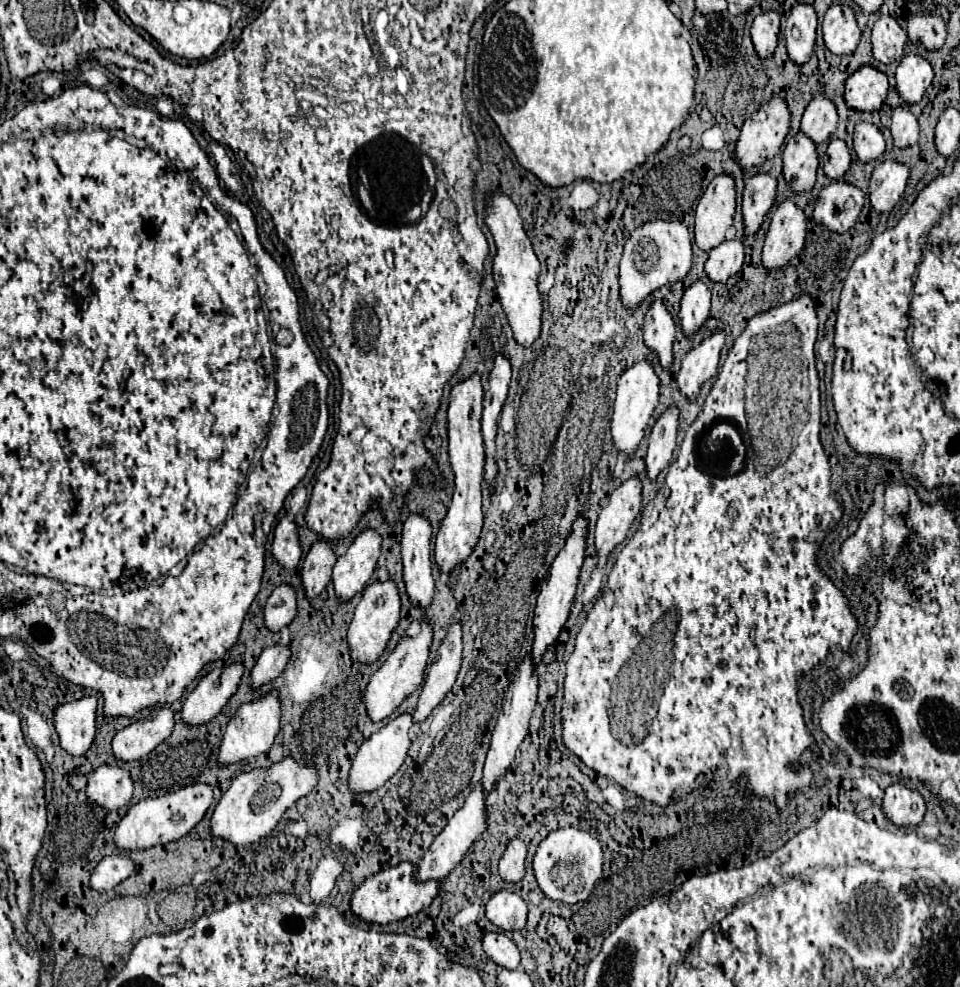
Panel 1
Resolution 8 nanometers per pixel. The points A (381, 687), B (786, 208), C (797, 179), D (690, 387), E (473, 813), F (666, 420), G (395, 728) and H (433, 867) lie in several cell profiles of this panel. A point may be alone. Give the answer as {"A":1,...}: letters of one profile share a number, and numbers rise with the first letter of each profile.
{"A":1,"B":2,"C":3,"D":4,"E":5,"F":6,"G":7,"H":5}

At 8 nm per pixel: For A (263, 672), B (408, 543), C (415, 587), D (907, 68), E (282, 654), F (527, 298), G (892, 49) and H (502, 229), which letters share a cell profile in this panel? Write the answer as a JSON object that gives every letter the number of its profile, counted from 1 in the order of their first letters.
{"A":1,"B":2,"C":2,"D":3,"E":1,"F":4,"G":5,"H":4}

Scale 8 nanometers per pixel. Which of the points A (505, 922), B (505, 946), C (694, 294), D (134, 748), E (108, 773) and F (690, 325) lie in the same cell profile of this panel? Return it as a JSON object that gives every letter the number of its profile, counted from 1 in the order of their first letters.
{"A":1,"B":2,"C":3,"D":4,"E":5,"F":3}

